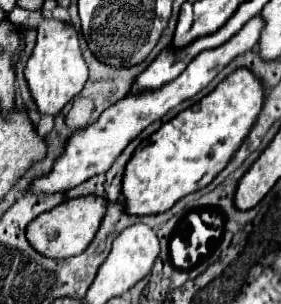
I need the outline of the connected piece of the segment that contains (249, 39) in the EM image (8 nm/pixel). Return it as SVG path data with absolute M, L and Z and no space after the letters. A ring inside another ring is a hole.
M260 16L252 18L236 36L232 36L232 40L228 40L228 44L222 44L222 48L212 48L208 52L202 52L200 56L196 56L196 60L192 60L192 64L188 66L188 72L184 72L184 76L178 76L176 80L172 80L172 84L168 84L168 88L160 88L160 92L152 92L152 96L140 96L140 100L120 100L114 106L110 106L108 110L104 110L100 114L100 118L96 122L92 122L90 126L72 132L72 136L66 140L64 152L58 156L56 164L52 166L52 170L44 176L34 178L28 186L26 192L40 196L40 194L56 194L56 192L68 192L74 186L86 182L88 178L106 172L112 162L116 160L116 156L120 156L120 152L152 122L160 120L168 110L176 108L178 104L182 104L184 100L196 96L202 88L206 88L216 74L228 66L236 56L252 50L256 46L256 36L260 36Z

